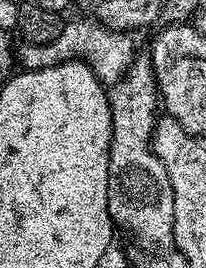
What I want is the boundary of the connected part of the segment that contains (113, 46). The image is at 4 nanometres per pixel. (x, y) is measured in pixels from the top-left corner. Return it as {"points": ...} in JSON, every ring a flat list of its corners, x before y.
{"points":[[94,18,73,19,62,26,59,37,55,37,55,41,45,43,42,40,31,40,25,35,25,27,17,31,18,42,26,45,27,63,26,71,34,71,35,69,45,69,51,65,59,65,65,63,68,59,80,59,82,63,86,63,95,73,97,80,106,85,112,85,129,70,129,66,133,64,135,52,133,52,132,34,124,31,115,31,109,27,104,27]]}

